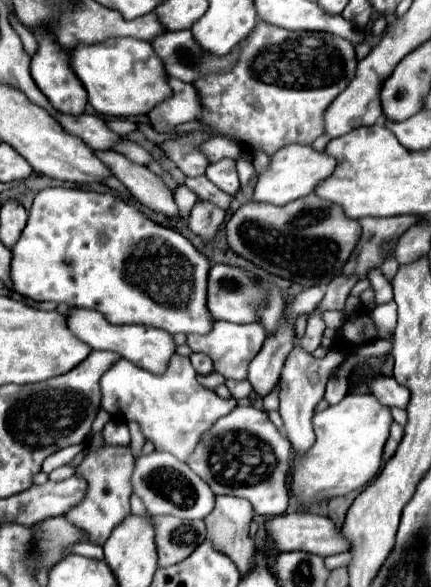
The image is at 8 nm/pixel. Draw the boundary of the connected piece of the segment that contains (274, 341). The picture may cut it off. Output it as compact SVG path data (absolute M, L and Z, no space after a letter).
M272 334L250 362L248 382L258 398L268 396L276 388L280 366L284 366L284 354L288 354L288 350L292 350L292 334Z

